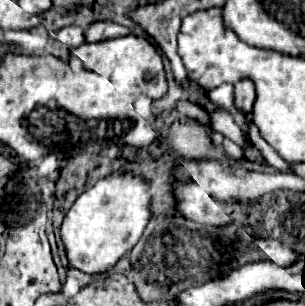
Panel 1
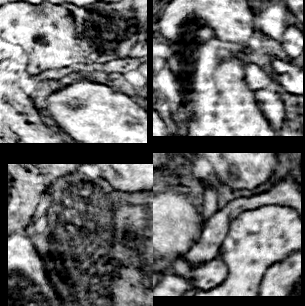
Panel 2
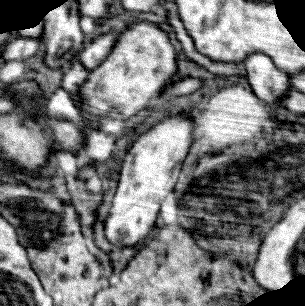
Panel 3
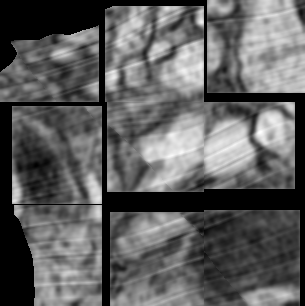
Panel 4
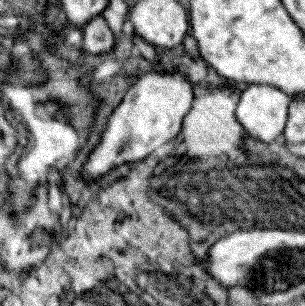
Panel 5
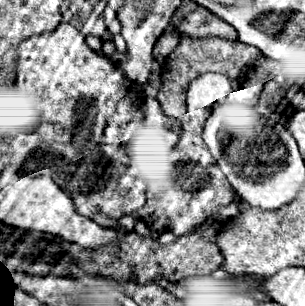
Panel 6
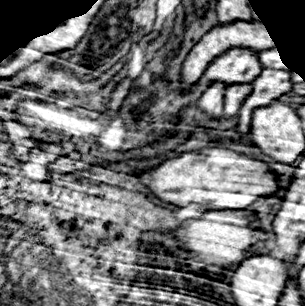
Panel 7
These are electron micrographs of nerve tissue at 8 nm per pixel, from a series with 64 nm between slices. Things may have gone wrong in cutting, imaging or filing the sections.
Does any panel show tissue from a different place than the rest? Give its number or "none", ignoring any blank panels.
6

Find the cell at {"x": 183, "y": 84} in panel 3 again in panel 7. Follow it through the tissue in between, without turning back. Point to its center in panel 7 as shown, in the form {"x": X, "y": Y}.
{"x": 273, "y": 83}

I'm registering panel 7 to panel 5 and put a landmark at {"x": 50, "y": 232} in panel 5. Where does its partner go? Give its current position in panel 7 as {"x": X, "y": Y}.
{"x": 39, "y": 161}

